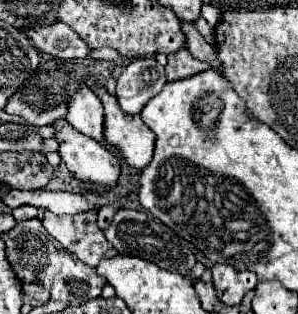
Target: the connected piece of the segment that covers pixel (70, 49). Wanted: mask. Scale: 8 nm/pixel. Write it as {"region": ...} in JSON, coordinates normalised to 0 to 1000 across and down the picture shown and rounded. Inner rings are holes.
{"region":[[[218,73],[104,86],[104,92],[84,92],[84,105],[131,162],[198,188],[285,188],[305,162],[258,118],[258,105]]]}

